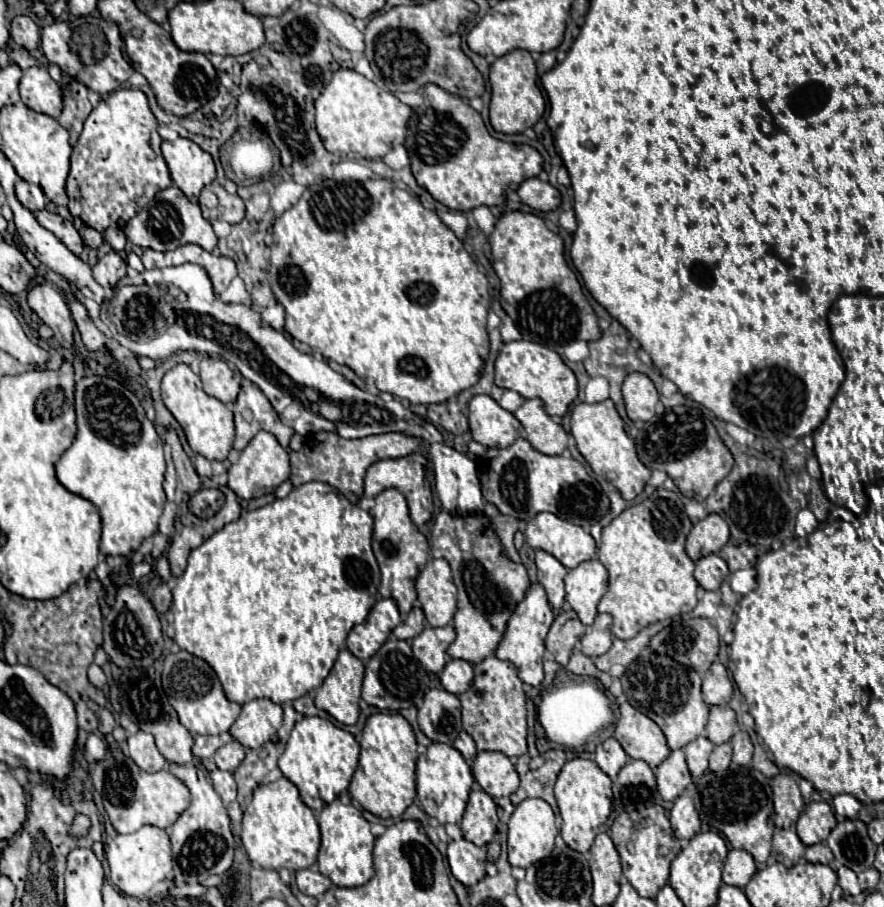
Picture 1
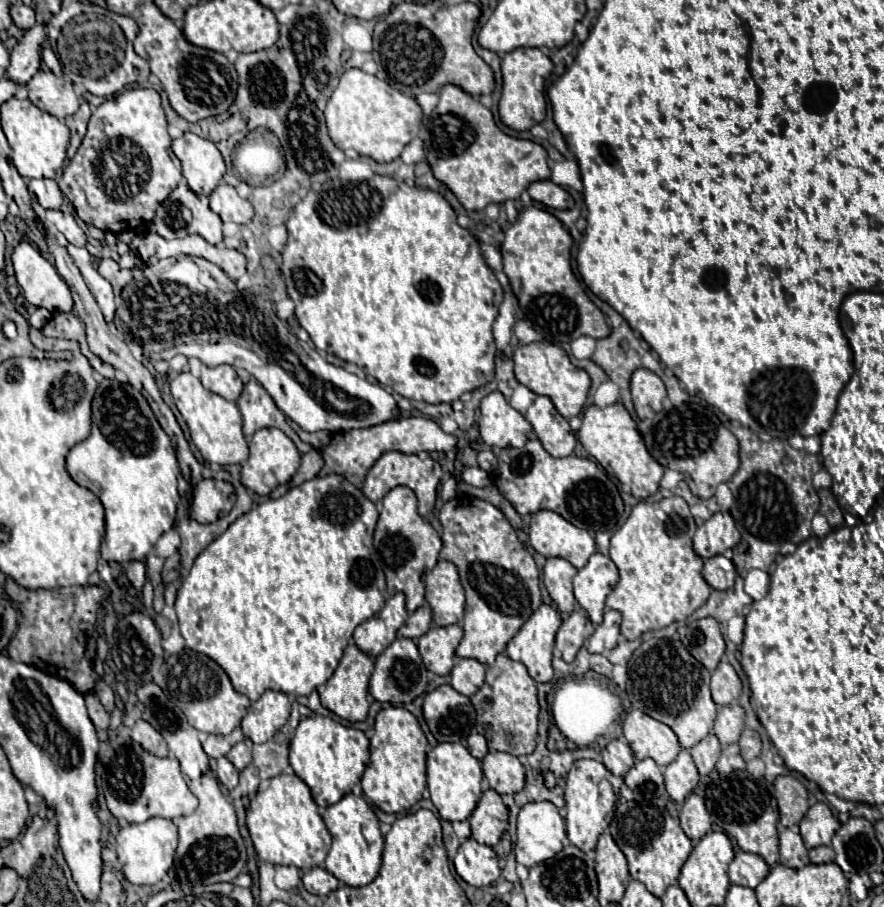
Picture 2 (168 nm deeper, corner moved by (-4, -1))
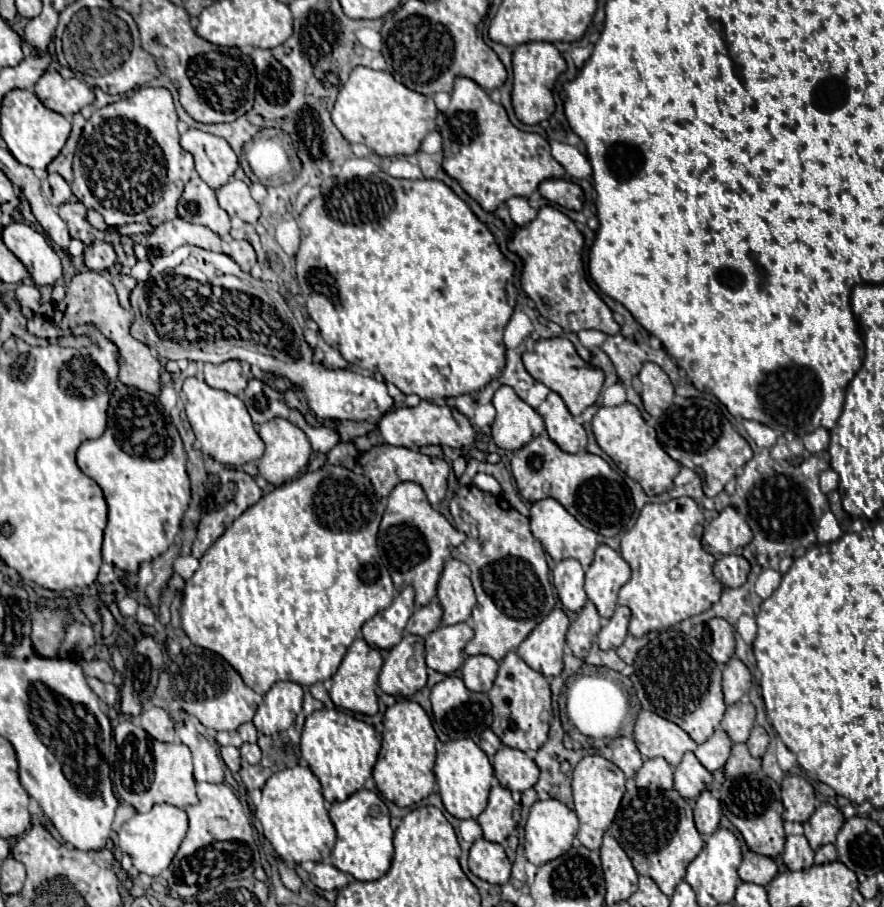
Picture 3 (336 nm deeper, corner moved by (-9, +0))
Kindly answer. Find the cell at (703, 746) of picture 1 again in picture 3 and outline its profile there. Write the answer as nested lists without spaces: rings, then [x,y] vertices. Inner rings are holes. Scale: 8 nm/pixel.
[[[716,728],[714,734],[704,744],[700,744],[694,754],[710,772],[714,772],[724,768],[730,750],[732,750],[732,740],[728,738],[728,734],[724,734],[722,728]]]

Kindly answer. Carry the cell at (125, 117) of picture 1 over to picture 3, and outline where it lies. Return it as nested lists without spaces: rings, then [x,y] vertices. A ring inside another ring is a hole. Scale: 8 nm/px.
[[[144,86],[96,110],[88,118],[74,154],[74,196],[86,208],[100,212],[110,226],[130,222],[158,226],[176,218],[180,194],[194,172],[194,158],[180,146],[176,124],[178,114],[166,88]],[[158,148],[160,152],[156,152]],[[138,174],[144,178],[138,178]]]

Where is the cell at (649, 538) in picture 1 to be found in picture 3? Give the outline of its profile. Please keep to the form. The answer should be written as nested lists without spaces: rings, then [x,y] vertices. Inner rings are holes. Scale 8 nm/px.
[[[676,498],[666,504],[646,504],[634,528],[622,536],[620,554],[630,564],[632,578],[620,588],[618,604],[632,610],[628,628],[632,636],[640,638],[650,630],[670,628],[706,612],[720,600],[724,586],[712,574],[716,558],[700,544],[704,522],[704,514],[692,498]]]

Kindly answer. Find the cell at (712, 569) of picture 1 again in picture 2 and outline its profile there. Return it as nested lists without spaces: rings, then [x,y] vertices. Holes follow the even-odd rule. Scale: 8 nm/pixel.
[[[715,555],[705,559],[703,565],[703,579],[713,587],[713,589],[729,589],[735,583],[735,565],[733,561],[725,559],[723,555]]]

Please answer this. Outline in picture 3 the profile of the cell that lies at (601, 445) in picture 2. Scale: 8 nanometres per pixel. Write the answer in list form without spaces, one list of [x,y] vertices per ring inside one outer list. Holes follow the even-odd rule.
[[[626,402],[614,408],[606,408],[606,406],[600,408],[592,418],[592,432],[596,436],[598,446],[616,464],[622,462],[622,472],[632,480],[640,482],[648,496],[672,490],[674,478],[680,472],[680,464],[664,452],[664,448],[656,438],[656,430],[646,424],[646,420],[642,418],[642,412],[634,404]]]

